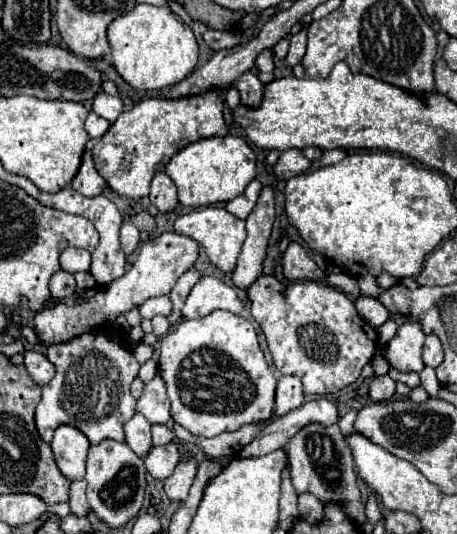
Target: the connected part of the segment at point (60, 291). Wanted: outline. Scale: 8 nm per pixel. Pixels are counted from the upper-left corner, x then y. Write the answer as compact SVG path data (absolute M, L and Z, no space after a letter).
M56 272L50 280L50 294L52 298L58 298L58 300L64 300L66 296L70 296L72 292L76 292L76 280L70 272Z

